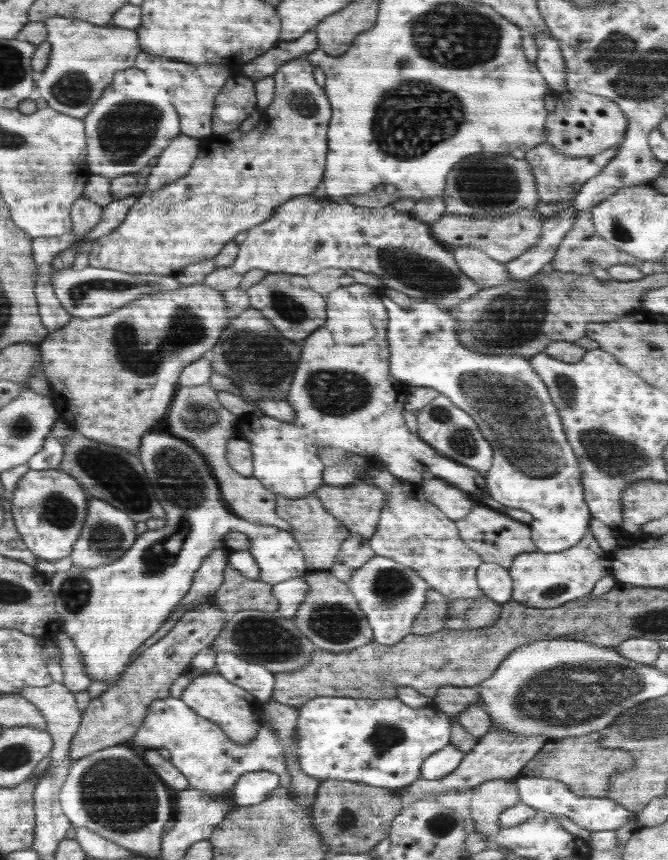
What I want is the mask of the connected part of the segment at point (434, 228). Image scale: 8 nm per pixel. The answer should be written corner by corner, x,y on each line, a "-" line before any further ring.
520,208
512,214
501,215
500,218
468,218
465,215
442,215
431,226
432,238
451,251
458,247
476,248
488,257
500,263
508,263
524,252
527,252
542,233
544,218
536,208

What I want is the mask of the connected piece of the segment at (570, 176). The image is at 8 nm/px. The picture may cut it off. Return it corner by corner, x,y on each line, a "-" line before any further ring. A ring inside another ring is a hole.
542,142
542,144
538,144
532,150
525,152
524,160
527,160
532,168
532,174
534,174
534,180
536,180
536,188
538,188
539,202
560,204
560,202
572,200
578,194
582,185
592,177
600,174
600,170
608,164
610,159
614,158
616,151
618,151
618,145
620,145
620,142
596,156
576,158
568,158
568,156
556,152
548,142

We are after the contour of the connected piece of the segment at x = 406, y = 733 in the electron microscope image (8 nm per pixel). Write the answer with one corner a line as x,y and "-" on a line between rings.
320,696
312,700
308,700
306,704
298,707
300,714
298,716
297,740
299,741
299,762
300,769
307,776
314,776
316,779
324,780
350,780
357,783
366,783
375,787
385,789
405,788
412,783
416,783
421,778
421,769
424,760
428,756
435,754
438,750
445,748
451,744
452,738
452,720
455,716
448,715
440,709
434,707
434,704
426,705
422,708
412,708
398,697
393,699
372,700
360,697
330,697

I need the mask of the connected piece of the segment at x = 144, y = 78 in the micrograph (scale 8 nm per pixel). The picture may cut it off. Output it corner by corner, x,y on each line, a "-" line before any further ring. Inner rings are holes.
135,66
114,75
102,98
83,120
91,174
109,179
137,174
144,166
152,164
170,141
181,134
180,119
170,102
170,93
153,84
147,73

